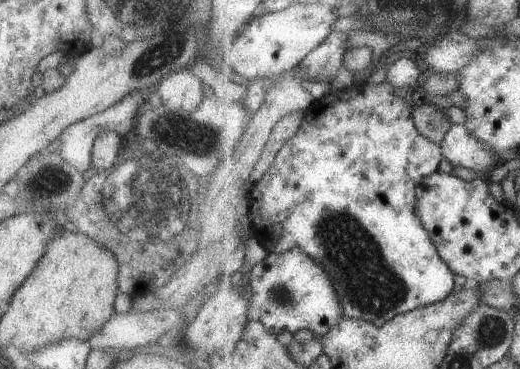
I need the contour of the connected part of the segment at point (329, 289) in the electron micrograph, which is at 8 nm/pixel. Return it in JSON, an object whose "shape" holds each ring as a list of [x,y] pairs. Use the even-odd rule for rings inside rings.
{"shape":[[[302,247],[268,254],[252,271],[251,307],[259,318],[275,334],[310,329],[324,337],[345,319],[340,293],[332,275]]]}

